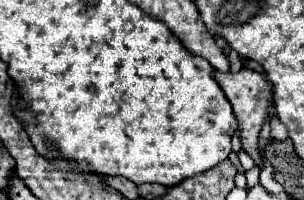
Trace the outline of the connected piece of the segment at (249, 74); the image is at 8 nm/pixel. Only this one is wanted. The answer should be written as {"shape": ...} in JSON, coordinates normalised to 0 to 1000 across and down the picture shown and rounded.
{"shape":[[[793,340],[786,360],[701,360],[701,390],[714,400],[714,420],[727,430],[727,450],[740,460],[747,500],[766,530],[766,570],[780,590],[780,660],[786,660],[786,700],[793,700],[793,740],[839,800],[839,830],[859,830],[865,790],[852,770],[852,730],[845,730],[845,680],[852,650],[872,610],[878,580],[878,540],[898,530],[898,440],[891,420],[839,350],[819,340]]]}

